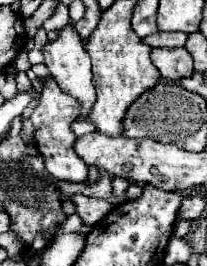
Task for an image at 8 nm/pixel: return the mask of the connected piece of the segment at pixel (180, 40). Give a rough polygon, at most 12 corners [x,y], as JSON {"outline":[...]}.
{"outline":[[161,32],[143,38],[151,48],[185,46],[187,34]]}

